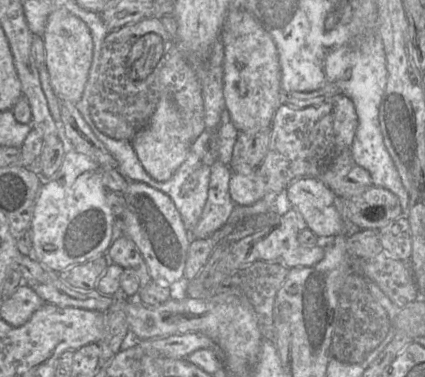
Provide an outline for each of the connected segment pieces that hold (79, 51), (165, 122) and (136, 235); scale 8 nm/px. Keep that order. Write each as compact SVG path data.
M57 8L48 16L42 39L45 67L54 94L60 101L76 104L82 97L93 56L93 41L87 25L66 8Z
M161 99L149 123L130 141L141 165L147 174L158 182L169 180L185 161L192 142L181 114L172 99Z
M134 181L129 182L123 197L126 202L123 234L137 246L152 280L164 286L180 281L184 277L191 238L170 197L147 184Z

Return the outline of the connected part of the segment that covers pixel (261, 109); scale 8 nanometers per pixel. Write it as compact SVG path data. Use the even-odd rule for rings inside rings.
M243 9L227 12L220 32L224 48L223 96L225 109L239 132L257 132L271 127L280 106L281 69L276 45L254 16Z

